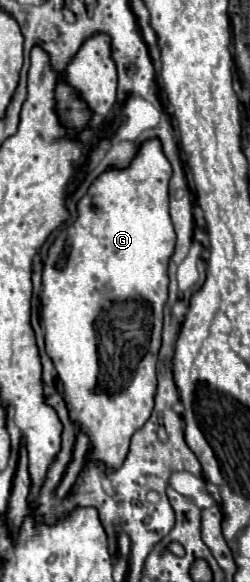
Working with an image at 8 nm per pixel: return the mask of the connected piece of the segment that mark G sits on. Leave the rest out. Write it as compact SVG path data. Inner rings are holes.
M148 140L144 142L134 160L132 166L128 170L108 170L104 172L86 192L86 198L78 202L76 210L78 210L78 218L70 224L64 226L56 240L52 242L50 250L48 250L48 258L44 262L44 272L42 272L42 324L44 324L44 338L46 338L46 354L52 358L58 376L64 384L64 398L68 400L68 404L72 404L72 416L76 416L76 424L86 426L88 428L88 438L90 438L90 446L92 446L92 458L94 460L102 460L110 470L118 468L128 454L128 446L130 446L130 438L136 430L140 430L146 420L150 418L152 410L154 410L154 394L156 394L156 362L158 362L158 350L160 350L160 342L162 342L162 308L168 300L168 262L170 256L174 252L176 246L176 234L172 228L172 220L168 214L168 182L172 176L172 166L168 162L168 158L162 152L162 144L160 140ZM102 286L110 286L112 292L110 294L102 294Z

